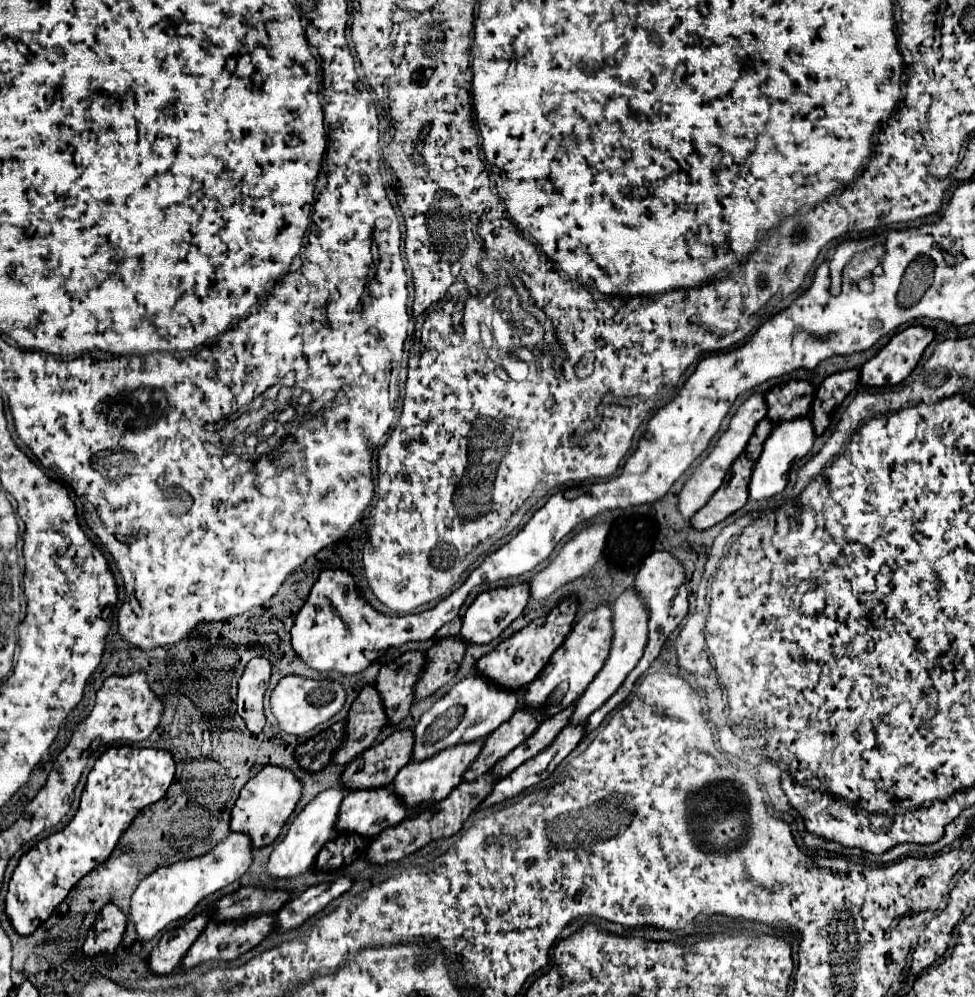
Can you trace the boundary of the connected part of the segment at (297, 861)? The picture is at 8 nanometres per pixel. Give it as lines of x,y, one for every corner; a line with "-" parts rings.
335,785
331,789
325,789
309,805
305,805
305,809
291,823
285,839
273,849
273,853
269,857
267,871
271,877
293,877
313,865
313,859
317,859
317,851
321,851
321,847
329,839
333,839
337,833
335,823
337,823
341,799
345,799
347,793
349,793
349,789
345,789
345,785

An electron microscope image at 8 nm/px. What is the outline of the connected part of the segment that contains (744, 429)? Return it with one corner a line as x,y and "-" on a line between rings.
753,393
753,395
737,409
737,413
733,415
733,419
731,419
731,423
729,423
729,429
719,437
719,441
715,443
715,447
711,449
711,453
709,453
709,455
703,459
703,463
695,469
695,473
693,473
691,479
685,483
685,487
683,487
681,495
679,495
679,511
681,511
681,515
683,515
685,519
691,519
693,513
697,513
697,511
711,499
711,495
721,487
723,477
725,477
725,473
729,471
731,463
743,453
743,449
747,447
749,437
751,437
753,431
755,431
755,425
757,425
765,415
767,415
767,407
765,407
765,397
763,397
763,393

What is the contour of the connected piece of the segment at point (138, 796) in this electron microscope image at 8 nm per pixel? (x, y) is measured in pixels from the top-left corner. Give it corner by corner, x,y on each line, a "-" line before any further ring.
109,747
93,765
73,821
31,847
13,871
5,897
5,913
19,935
31,935
45,923
71,887
101,865
115,849
119,837
129,829
137,813
165,797
175,773
175,761
165,749

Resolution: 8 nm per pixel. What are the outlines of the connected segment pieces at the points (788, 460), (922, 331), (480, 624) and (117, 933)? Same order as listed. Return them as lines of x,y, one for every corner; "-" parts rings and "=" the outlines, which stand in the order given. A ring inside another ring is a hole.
801,417
801,419
793,419
793,421
781,421
775,425
775,429
771,431
771,435
767,437
765,445
763,445
763,453
757,459
755,467
753,467
753,477
751,477
751,485
749,485
749,497
755,501
763,501
773,497
775,493
781,493
787,485
787,473
791,469
791,465
799,459
803,459
803,455
807,455
813,447
815,441
815,431
813,431
813,423
809,417
=
915,325
893,335
893,339
861,367
863,385
897,385
911,375
935,331
=
527,581
479,593
477,599
467,609
467,615
463,619
461,639
467,643
477,643
477,645
491,643
495,637
499,637
503,633
503,629
507,629
523,613
527,603
529,603
529,583
=
107,903
97,915
95,925
87,933
87,941
83,945
85,955
97,957
101,953
107,955
113,953
121,943
125,927
127,927
127,915
115,903

